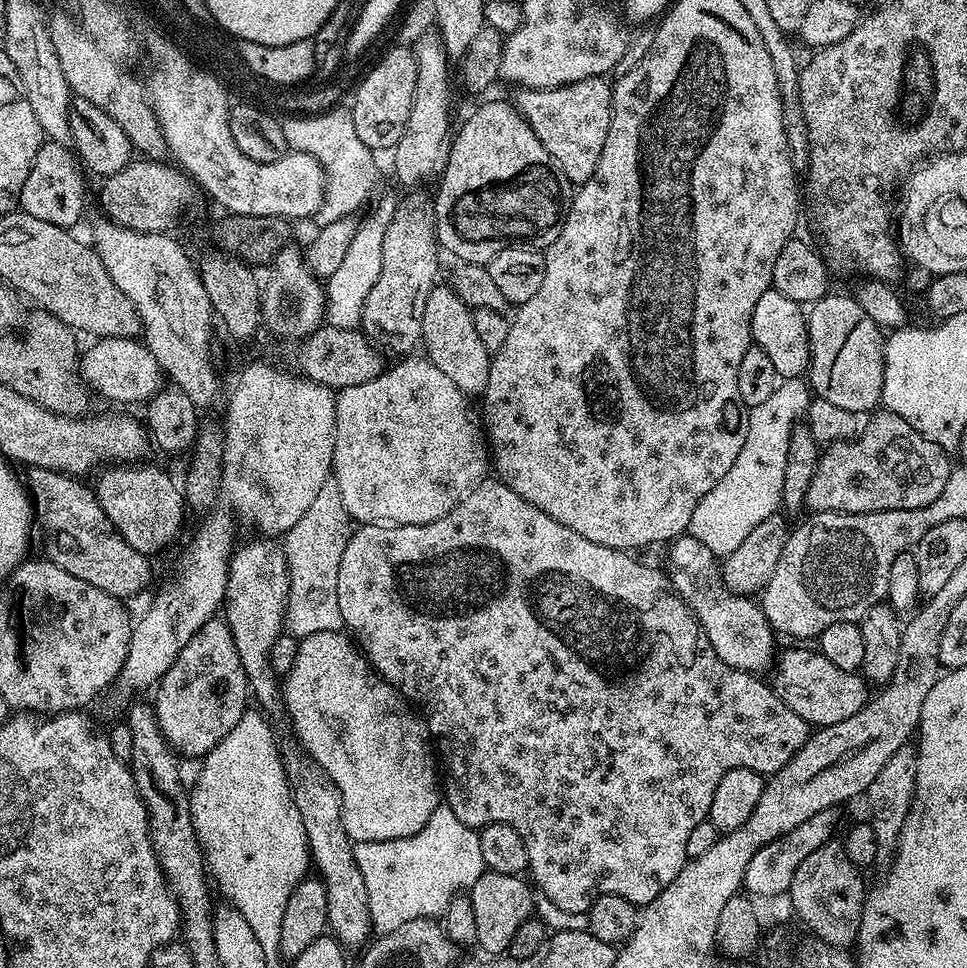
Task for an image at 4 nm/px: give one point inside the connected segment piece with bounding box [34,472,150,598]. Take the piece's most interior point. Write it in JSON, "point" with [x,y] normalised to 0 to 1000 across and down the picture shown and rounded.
{"point":[80,554]}

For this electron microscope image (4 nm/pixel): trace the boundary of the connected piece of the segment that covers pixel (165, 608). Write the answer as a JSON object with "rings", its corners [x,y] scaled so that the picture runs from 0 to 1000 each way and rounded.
{"rings":[[[224,524],[218,530],[219,534],[203,550],[203,555],[190,570],[190,575],[182,583],[182,599],[178,599],[157,620],[157,625],[146,634],[137,646],[137,658],[130,676],[130,684],[125,692],[122,702],[132,711],[153,711],[164,707],[165,702],[176,692],[180,680],[201,659],[201,655],[214,640],[220,639],[229,631],[234,614],[236,600],[236,577],[240,575],[242,561],[240,562],[240,533],[234,526]]]}

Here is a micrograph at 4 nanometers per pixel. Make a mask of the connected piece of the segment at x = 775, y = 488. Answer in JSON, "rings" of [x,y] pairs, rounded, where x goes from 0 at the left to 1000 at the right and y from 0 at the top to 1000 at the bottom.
{"rings":[[[822,388],[816,393],[808,392],[800,407],[796,407],[792,415],[772,423],[771,457],[767,457],[767,466],[764,467],[763,473],[759,473],[759,481],[751,486],[751,494],[747,494],[747,498],[743,498],[743,502],[738,502],[738,506],[734,506],[734,510],[730,510],[726,519],[722,519],[722,523],[718,523],[718,531],[711,540],[715,554],[726,560],[726,564],[730,564],[730,568],[734,568],[737,574],[748,576],[759,572],[759,568],[763,568],[767,560],[776,557],[776,548],[780,548],[780,543],[790,541],[792,535],[808,528],[809,494],[813,494],[813,473],[817,465],[819,444],[832,433],[837,416],[837,398],[828,389]]]}

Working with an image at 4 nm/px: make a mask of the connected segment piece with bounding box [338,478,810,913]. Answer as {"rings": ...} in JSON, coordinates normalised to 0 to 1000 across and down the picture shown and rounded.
{"rings":[[[505,494],[493,500],[460,533],[444,541],[403,541],[400,543],[372,541],[360,558],[358,568],[354,568],[354,581],[350,585],[350,626],[354,630],[356,649],[362,654],[363,660],[367,662],[372,673],[380,678],[382,686],[388,690],[389,695],[404,711],[410,712],[419,724],[425,725],[436,737],[437,743],[441,745],[442,759],[449,765],[450,776],[457,789],[457,784],[459,784],[459,789],[463,792],[463,803],[458,803],[457,806],[457,818],[461,823],[462,834],[467,835],[469,841],[474,841],[474,845],[478,845],[480,851],[493,857],[502,855],[504,851],[532,853],[532,857],[536,857],[536,862],[540,862],[540,870],[544,870],[546,901],[551,909],[549,912],[557,921],[565,924],[565,928],[569,928],[569,932],[573,932],[573,936],[577,936],[577,940],[586,942],[607,943],[609,936],[620,926],[647,928],[653,934],[659,936],[671,934],[673,930],[680,928],[680,924],[685,924],[685,919],[689,919],[689,915],[693,915],[693,911],[697,911],[697,907],[701,907],[701,903],[711,892],[709,869],[718,858],[718,853],[722,853],[722,849],[731,847],[734,829],[738,829],[738,816],[743,812],[743,808],[747,808],[747,800],[760,793],[780,795],[787,800],[807,798],[809,791],[813,791],[813,787],[817,787],[817,783],[821,783],[821,779],[825,779],[825,775],[829,775],[829,771],[836,765],[838,759],[836,747],[825,738],[821,738],[821,733],[817,733],[817,729],[813,729],[813,725],[804,721],[797,706],[790,704],[789,707],[785,702],[787,701],[785,697],[757,690],[743,680],[743,676],[734,665],[734,659],[725,649],[724,642],[720,639],[720,634],[708,623],[706,617],[696,608],[695,600],[691,598],[690,594],[686,590],[677,591],[676,588],[661,583],[654,574],[657,573],[645,568],[618,564],[618,560],[610,560],[610,556],[602,556],[602,552],[594,552],[594,548],[589,548],[589,543],[581,543],[581,539],[573,539],[573,535],[569,535],[560,527],[556,527],[556,523],[552,523],[536,510],[532,510],[532,506],[527,506],[516,495]]]}

